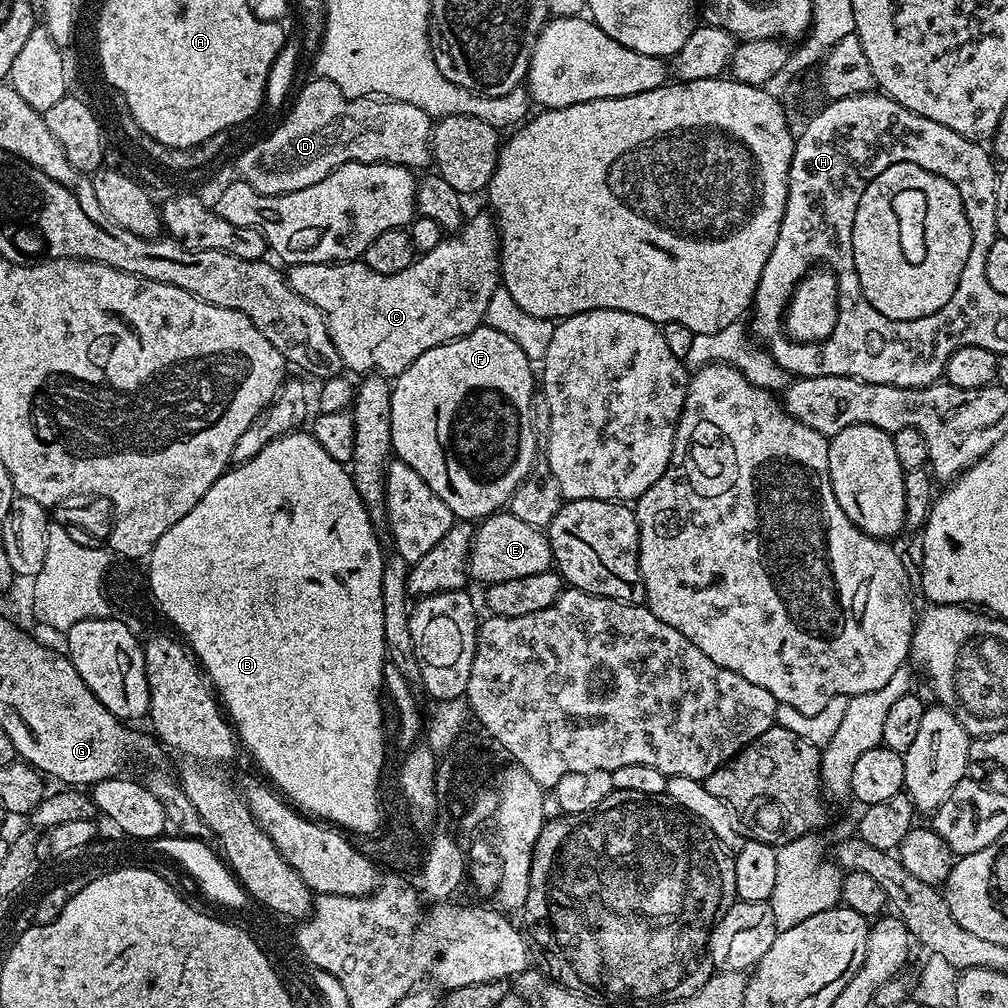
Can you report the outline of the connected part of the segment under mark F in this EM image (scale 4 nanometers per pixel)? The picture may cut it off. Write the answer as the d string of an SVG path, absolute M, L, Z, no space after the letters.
M481 326L462 338L451 340L442 346L434 346L434 350L426 350L426 354L414 358L414 362L410 362L410 366L406 366L406 370L400 376L395 377L390 398L390 434L395 459L406 462L406 466L410 466L410 470L414 470L418 478L422 478L426 486L430 486L430 490L434 490L434 494L438 494L438 498L442 498L442 502L450 506L453 517L457 521L479 522L484 517L492 515L493 512L501 511L507 505L508 499L516 493L520 483L526 479L528 471L536 460L538 455L536 427L538 424L534 419L534 401L538 396L538 376L537 373L536 376L532 373L532 368L534 368L533 361L528 360L526 354L522 354L522 346L518 346L514 338L506 338L506 334L498 330Z

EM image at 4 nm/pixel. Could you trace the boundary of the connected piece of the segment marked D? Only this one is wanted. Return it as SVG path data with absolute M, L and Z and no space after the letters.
M323 78L309 79L303 88L295 93L296 101L292 104L292 109L284 116L284 121L269 134L265 140L257 142L253 148L248 148L236 160L236 173L239 179L245 180L250 186L254 186L254 190L258 190L258 194L263 196L277 196L278 194L286 194L294 190L306 190L306 186L314 186L314 182L322 182L322 178L326 178L335 168L348 164L352 160L359 164L402 164L406 168L419 170L433 163L432 158L432 125L433 117L428 115L426 110L418 110L418 106L410 106L410 102L402 102L401 100L390 100L387 98L349 98L342 94L342 90L334 82Z

